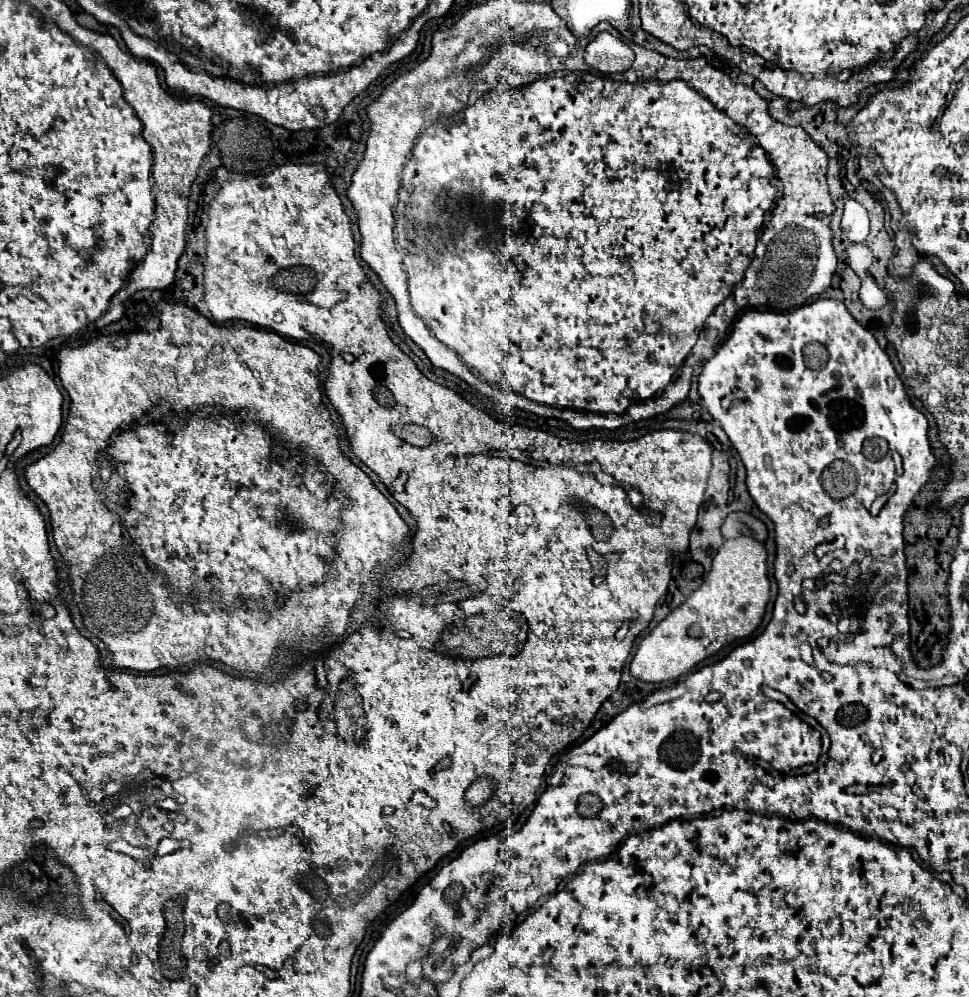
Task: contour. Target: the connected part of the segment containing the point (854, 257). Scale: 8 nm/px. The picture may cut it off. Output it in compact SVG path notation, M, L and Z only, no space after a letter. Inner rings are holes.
M851 244L849 246L849 264L853 266L853 270L859 276L863 276L867 272L871 262L873 262L873 254L867 246L863 246L863 244Z

